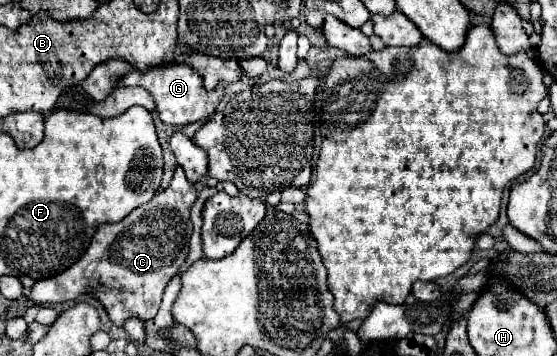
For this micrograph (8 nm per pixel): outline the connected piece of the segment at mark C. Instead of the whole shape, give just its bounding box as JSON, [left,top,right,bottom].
[25,166,197,326]

